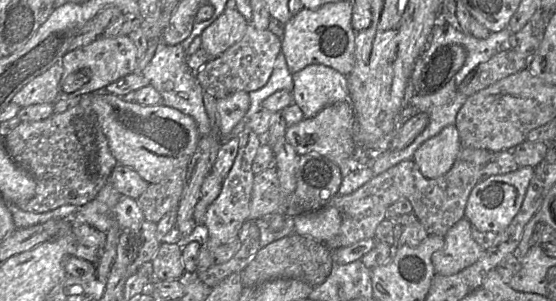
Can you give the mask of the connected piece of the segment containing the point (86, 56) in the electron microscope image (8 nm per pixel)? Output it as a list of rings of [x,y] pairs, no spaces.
[[[128,35],[117,37],[104,37],[100,36],[90,44],[68,51],[61,59],[63,73],[61,77],[61,88],[65,84],[67,77],[80,70],[88,70],[88,82],[82,88],[73,93],[63,93],[60,89],[61,99],[74,98],[95,92],[99,89],[104,89],[112,82],[131,74],[135,71],[137,61],[137,48]]]

